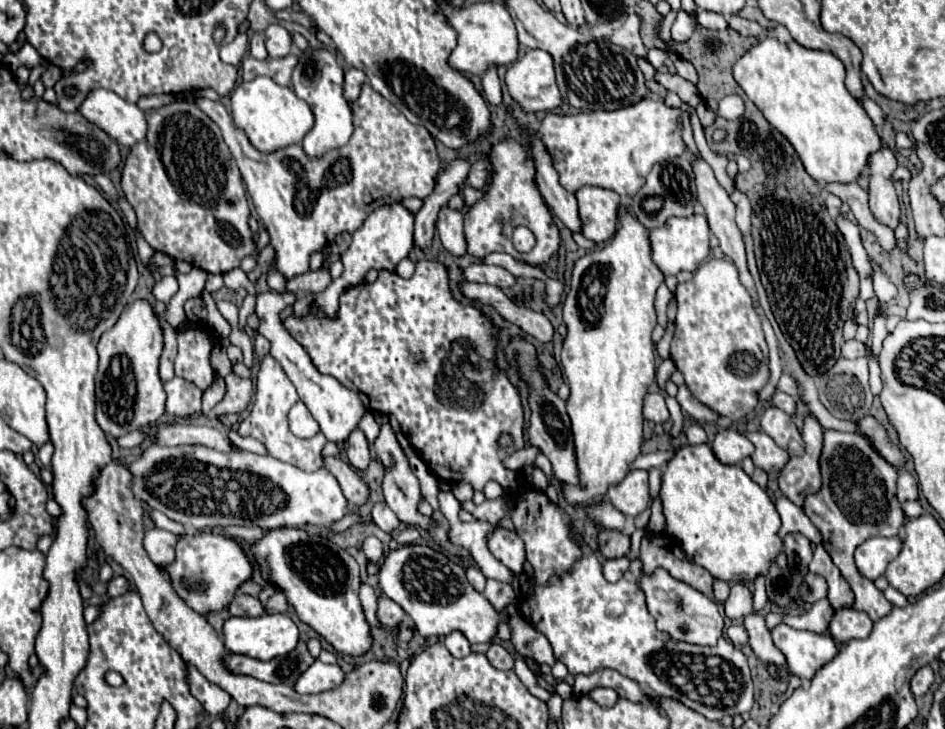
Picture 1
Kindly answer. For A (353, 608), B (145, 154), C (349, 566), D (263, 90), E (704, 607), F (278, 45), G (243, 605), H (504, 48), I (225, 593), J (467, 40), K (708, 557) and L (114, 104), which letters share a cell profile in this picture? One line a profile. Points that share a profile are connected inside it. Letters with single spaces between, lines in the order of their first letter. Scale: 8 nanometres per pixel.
A C
B
D
E
F
G
H J
I
K
L

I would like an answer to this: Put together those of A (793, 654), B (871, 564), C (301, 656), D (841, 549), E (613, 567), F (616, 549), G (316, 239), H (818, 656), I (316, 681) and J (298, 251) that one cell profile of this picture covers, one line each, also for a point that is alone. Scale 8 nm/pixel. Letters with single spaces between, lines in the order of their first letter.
A H
B
C
D
E
F
G J
I

